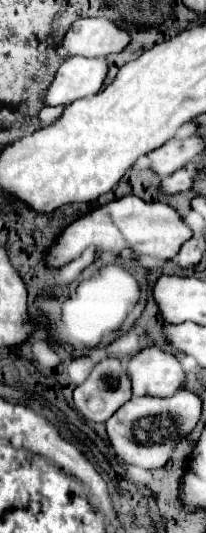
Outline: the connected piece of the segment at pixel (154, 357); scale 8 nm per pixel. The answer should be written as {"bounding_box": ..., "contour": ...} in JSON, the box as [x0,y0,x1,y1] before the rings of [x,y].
{"bounding_box":[127,346,185,398],"contour":[[[149,346],[133,356],[127,372],[133,382],[133,396],[167,398],[185,384],[185,370],[181,362],[155,346]]]}

